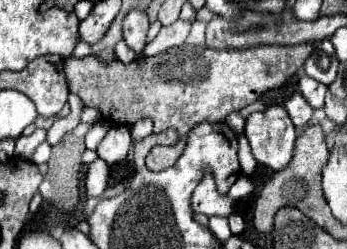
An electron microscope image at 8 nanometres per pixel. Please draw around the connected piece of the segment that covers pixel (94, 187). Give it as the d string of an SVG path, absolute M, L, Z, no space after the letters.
M97 159L89 165L89 171L87 171L87 179L85 179L85 185L87 185L87 197L101 197L101 193L105 191L107 187L107 179L109 179L109 167L103 159Z

